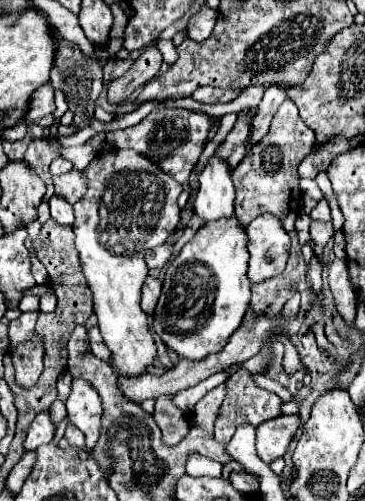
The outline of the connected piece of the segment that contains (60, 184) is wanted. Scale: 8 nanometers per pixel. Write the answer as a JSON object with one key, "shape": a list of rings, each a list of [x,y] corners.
{"shape":[[[72,169],[66,175],[54,177],[54,195],[66,199],[68,203],[76,203],[78,195],[82,195],[82,191],[86,189],[86,179],[82,179],[82,171]]]}

